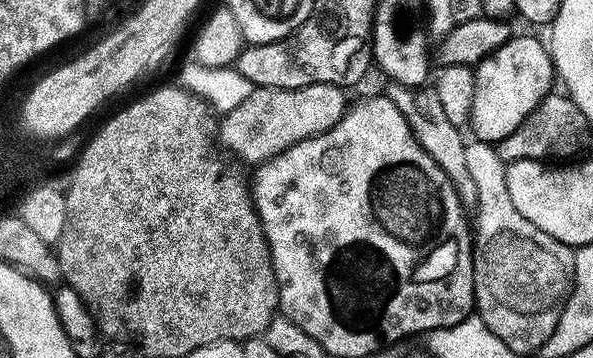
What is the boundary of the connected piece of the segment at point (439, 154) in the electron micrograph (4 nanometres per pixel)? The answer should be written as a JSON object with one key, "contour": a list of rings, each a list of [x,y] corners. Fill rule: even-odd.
{"contour":[[[390,83],[388,87],[389,100],[395,102],[395,106],[399,106],[399,110],[407,118],[417,141],[431,154],[431,158],[435,158],[435,162],[447,174],[461,200],[461,205],[466,210],[476,209],[479,193],[476,190],[475,181],[467,170],[467,150],[465,149],[467,140],[466,137],[461,137],[462,129],[447,119],[443,105],[439,102],[436,87],[425,86],[420,90],[414,90],[395,83]]]}

